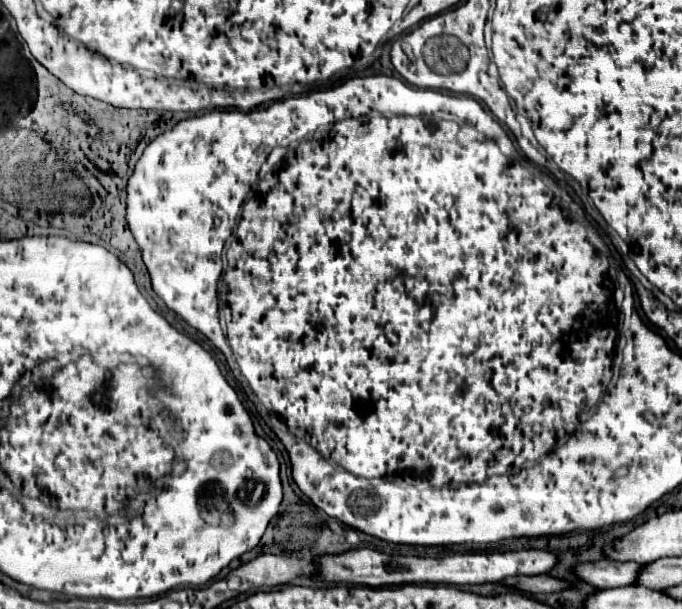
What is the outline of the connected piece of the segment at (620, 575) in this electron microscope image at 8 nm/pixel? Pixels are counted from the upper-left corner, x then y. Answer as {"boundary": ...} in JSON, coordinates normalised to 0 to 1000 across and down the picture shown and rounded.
{"boundary":[[[877,920],[877,923],[856,923],[842,933],[845,946],[874,966],[909,966],[909,962],[930,962],[933,946],[938,946],[938,926],[912,926],[900,920]]]}

